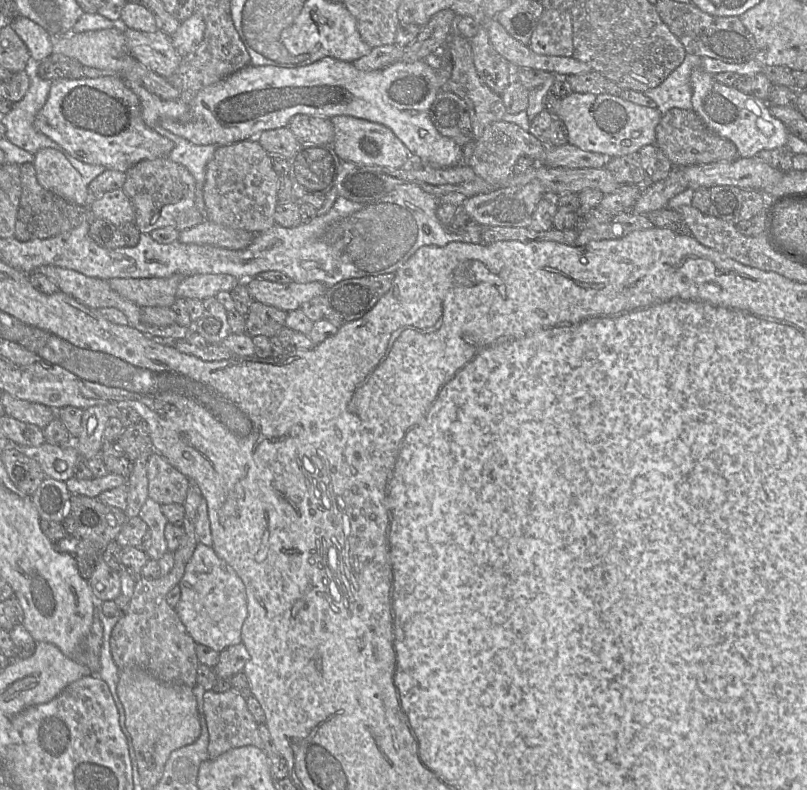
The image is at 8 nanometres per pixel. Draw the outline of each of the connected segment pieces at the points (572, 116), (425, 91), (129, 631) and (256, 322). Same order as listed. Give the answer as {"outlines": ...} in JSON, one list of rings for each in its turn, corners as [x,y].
{"outlines":[[[[572,92],[561,99],[556,112],[556,117],[566,125],[569,144],[600,153],[608,159],[638,152],[643,146],[654,144],[661,116],[657,108],[641,106],[607,93]]],[[[332,57],[291,68],[248,65],[195,93],[189,104],[189,121],[162,118],[160,125],[196,145],[224,146],[250,140],[266,130],[286,127],[297,114],[324,118],[353,116],[391,129],[424,164],[452,167],[461,164],[463,148],[441,135],[429,117],[429,109],[440,91],[432,61],[396,61],[373,71],[359,70],[350,62]]],[[[190,481],[187,497],[183,503],[184,535],[174,553],[174,565],[171,571],[166,576],[156,579],[141,578],[136,582],[128,609],[111,632],[110,650],[120,670],[126,666],[138,666],[168,684],[186,685],[190,688],[197,685],[197,668],[200,663],[196,655],[196,642],[186,630],[176,610],[167,603],[166,595],[172,587],[180,583],[186,565],[198,544],[195,520],[202,499],[204,497],[199,486],[194,481]]],[[[253,301],[246,316],[245,333],[251,337],[262,335],[267,338],[272,338],[276,336],[283,327],[285,327],[286,316],[287,312],[283,310]]]]}

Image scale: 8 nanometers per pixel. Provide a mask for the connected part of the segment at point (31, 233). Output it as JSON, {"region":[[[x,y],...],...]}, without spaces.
{"region":[[[33,163],[20,164],[22,193],[19,202],[14,237],[19,241],[51,238],[66,233],[82,222],[94,219],[86,205],[78,205],[47,189],[39,182]]]}

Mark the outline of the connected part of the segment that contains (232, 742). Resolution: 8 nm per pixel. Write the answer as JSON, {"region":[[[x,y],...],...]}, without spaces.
{"region":[[[230,689],[223,693],[206,691],[203,696],[203,708],[209,733],[208,753],[215,759],[230,749],[252,745],[263,749],[263,741],[259,735],[258,723],[250,713],[246,699]]]}

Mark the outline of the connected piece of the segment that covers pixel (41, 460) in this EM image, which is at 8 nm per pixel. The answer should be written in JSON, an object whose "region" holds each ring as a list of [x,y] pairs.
{"region":[[[44,443],[38,447],[18,446],[18,449],[35,460],[46,477],[64,482],[74,477],[75,466],[82,459],[73,443],[67,446]]]}

